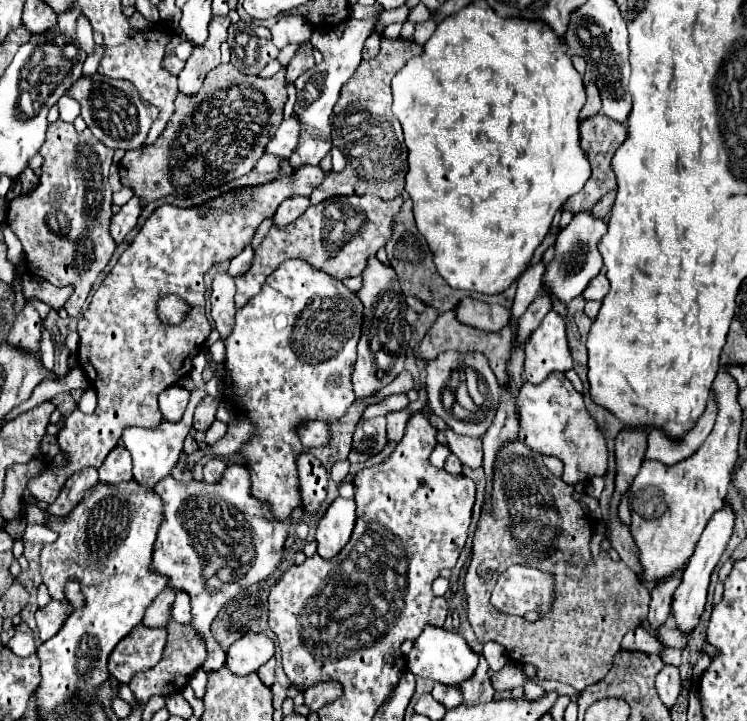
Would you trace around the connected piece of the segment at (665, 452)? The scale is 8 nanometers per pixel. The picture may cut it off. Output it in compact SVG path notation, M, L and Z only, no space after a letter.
M711 396L703 416L697 420L697 424L689 432L685 432L685 436L681 440L673 440L661 428L651 428L645 460L659 460L665 464L677 464L683 458L689 458L705 442L705 438L713 430L715 416L717 416L717 406Z

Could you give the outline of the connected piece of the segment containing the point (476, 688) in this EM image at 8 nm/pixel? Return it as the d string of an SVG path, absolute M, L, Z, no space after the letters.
M479 656L479 666L475 670L475 674L471 678L467 678L461 688L463 688L463 702L469 704L477 704L477 702L489 702L493 700L493 686L489 682L489 664L485 660L485 656Z

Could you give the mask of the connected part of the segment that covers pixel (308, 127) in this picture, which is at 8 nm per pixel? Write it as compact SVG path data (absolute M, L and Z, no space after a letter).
M351 18L345 24L343 36L339 40L337 40L335 32L317 32L317 30L313 32L311 44L313 44L313 48L317 48L323 54L323 62L313 66L311 70L307 70L305 74L301 74L295 80L295 88L297 88L295 114L299 114L299 110L303 110L303 118L301 118L303 128L301 128L301 142L299 142L297 150L289 156L289 162L293 168L303 166L303 164L319 164L333 148L329 116L339 98L341 86L353 76L353 70L357 70L357 66L361 62L361 50L363 50L367 36L373 32L373 22L375 22L375 18L371 18L371 20L353 20Z

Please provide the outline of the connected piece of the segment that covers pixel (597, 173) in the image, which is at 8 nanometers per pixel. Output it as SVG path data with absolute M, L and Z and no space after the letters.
M603 112L597 114L597 118L589 118L585 122L581 122L581 148L591 164L591 178L587 180L585 188L571 196L567 202L565 202L565 210L569 210L571 214L579 214L583 210L591 210L605 194L609 194L611 190L615 190L615 174L613 174L613 168L611 168L611 160L613 160L613 154L615 150L623 144L623 140L627 138L627 126L625 124L619 124L615 120L611 120L609 116L605 116Z

